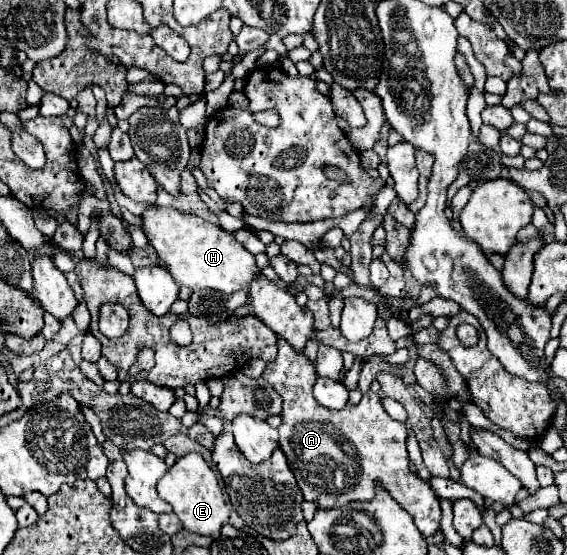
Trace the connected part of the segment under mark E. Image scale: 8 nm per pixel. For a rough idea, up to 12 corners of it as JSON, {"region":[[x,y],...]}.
{"region":[[181,456],[157,482],[183,528],[217,538],[229,520],[215,472]]}

